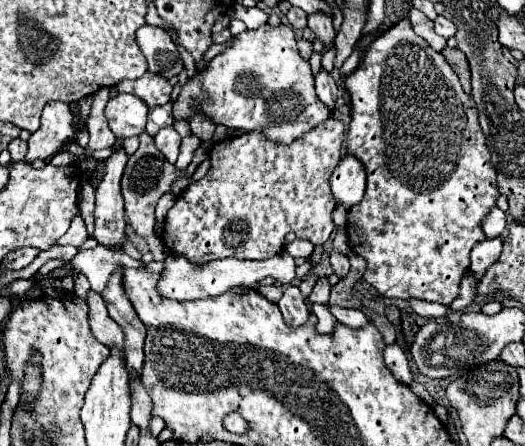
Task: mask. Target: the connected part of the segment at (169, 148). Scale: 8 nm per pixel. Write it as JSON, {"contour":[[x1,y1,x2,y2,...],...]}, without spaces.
{"contour":[[165,127,155,135,155,147,165,155,165,159,169,163,177,161,179,145,181,145,181,137,173,127]]}

